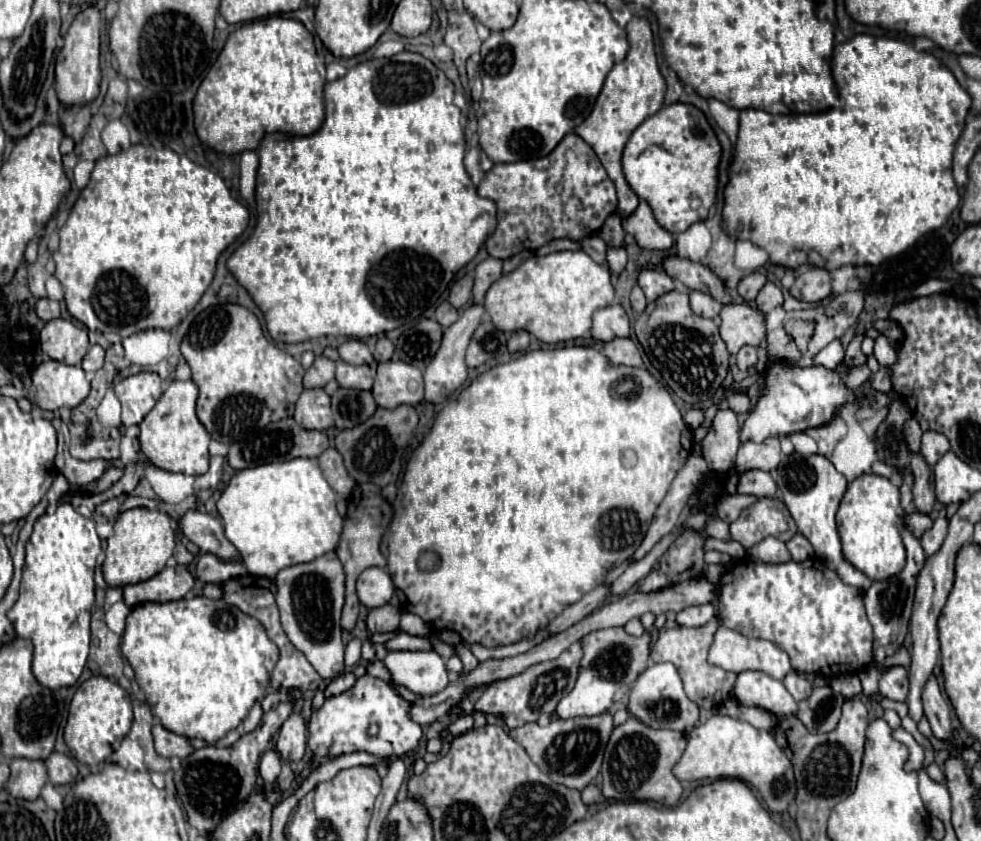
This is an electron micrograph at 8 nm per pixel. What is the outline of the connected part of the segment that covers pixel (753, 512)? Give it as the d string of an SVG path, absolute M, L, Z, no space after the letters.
M761 498L753 506L745 508L741 516L731 524L731 538L743 548L751 548L767 536L775 536L787 542L795 532L797 526L787 514L785 504L773 498Z

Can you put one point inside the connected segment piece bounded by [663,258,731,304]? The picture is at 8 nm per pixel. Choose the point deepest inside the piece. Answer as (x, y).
(695, 276)

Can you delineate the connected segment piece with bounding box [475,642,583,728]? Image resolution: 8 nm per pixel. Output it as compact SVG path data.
M575 642L573 646L569 646L569 650L565 650L555 660L547 660L547 662L535 664L535 666L527 668L519 676L493 682L491 686L485 688L485 692L477 700L475 710L485 712L485 714L493 714L493 716L501 716L505 726L509 726L509 728L517 728L517 726L523 726L527 722L537 722L539 714L543 714L543 712L555 714L555 708L557 708L559 700L567 692L571 692L573 686L575 686L581 656L583 656L581 644Z

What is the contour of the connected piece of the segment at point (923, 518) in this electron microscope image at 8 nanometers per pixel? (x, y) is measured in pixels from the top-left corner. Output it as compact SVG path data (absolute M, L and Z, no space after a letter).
M911 512L909 516L903 518L903 522L909 526L909 530L913 530L913 534L919 538L925 530L929 530L933 526L933 520L927 514L919 514L919 512Z

